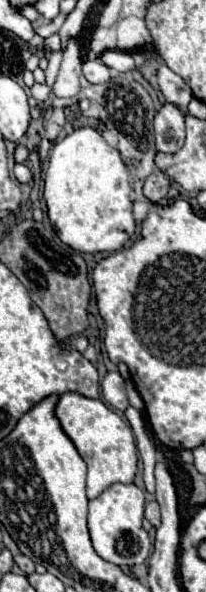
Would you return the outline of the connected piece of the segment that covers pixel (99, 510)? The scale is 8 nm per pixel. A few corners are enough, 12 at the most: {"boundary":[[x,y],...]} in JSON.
{"boundary":[[111,485],[89,501],[93,549],[123,569],[149,557],[143,491]]}

